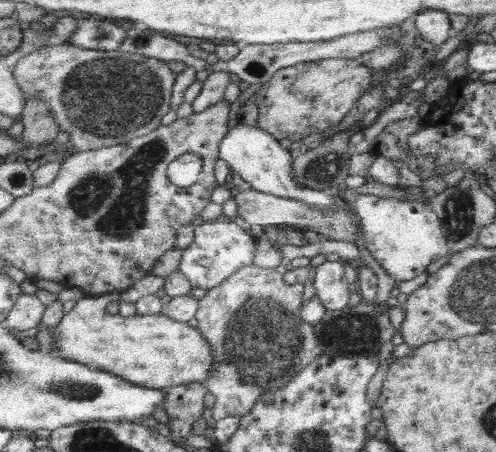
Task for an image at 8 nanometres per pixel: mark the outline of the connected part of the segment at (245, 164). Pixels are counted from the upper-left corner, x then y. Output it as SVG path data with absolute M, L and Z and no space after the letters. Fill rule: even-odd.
M234 124L224 134L218 148L219 160L222 160L233 174L237 174L252 189L282 198L302 201L306 205L318 207L318 209L326 209L326 207L330 207L330 205L334 205L338 201L338 199L326 196L320 190L312 190L312 188L297 184L290 175L291 158L288 150L284 150L272 135L254 125Z

